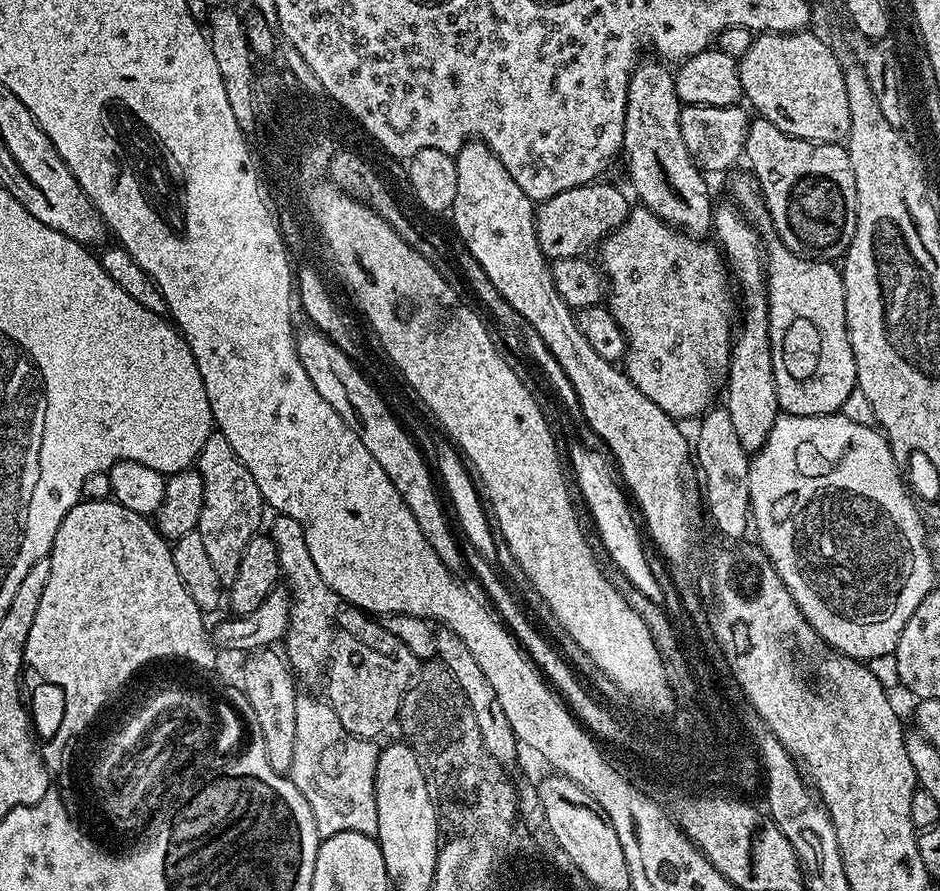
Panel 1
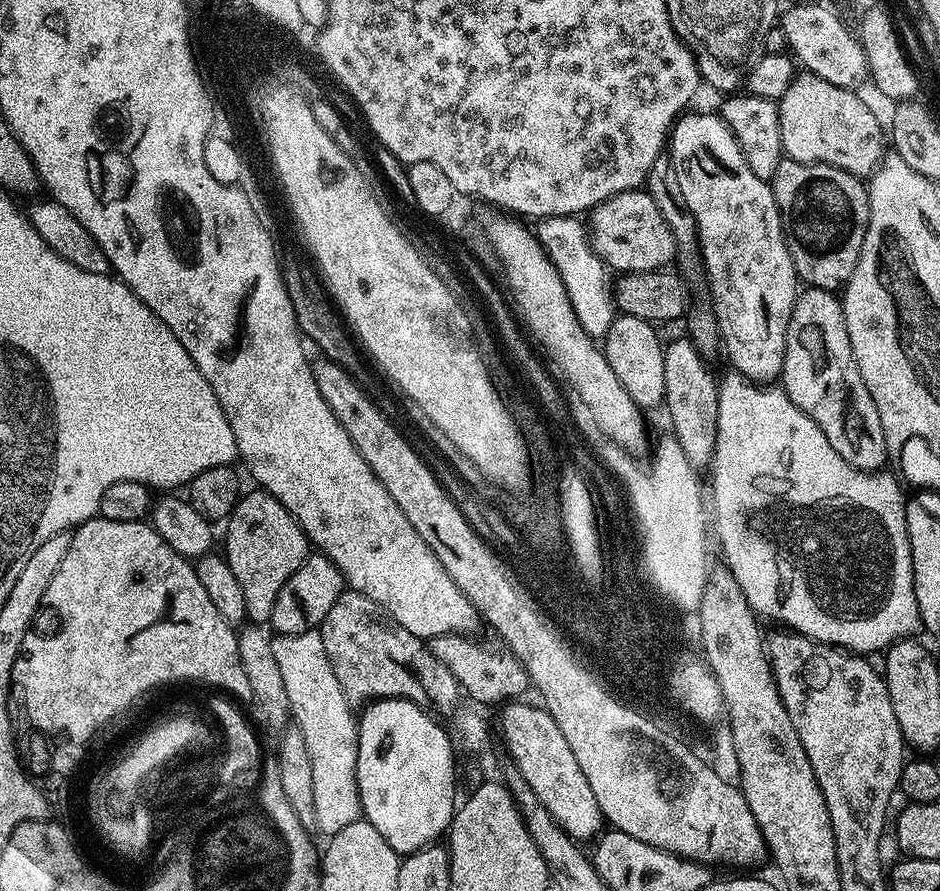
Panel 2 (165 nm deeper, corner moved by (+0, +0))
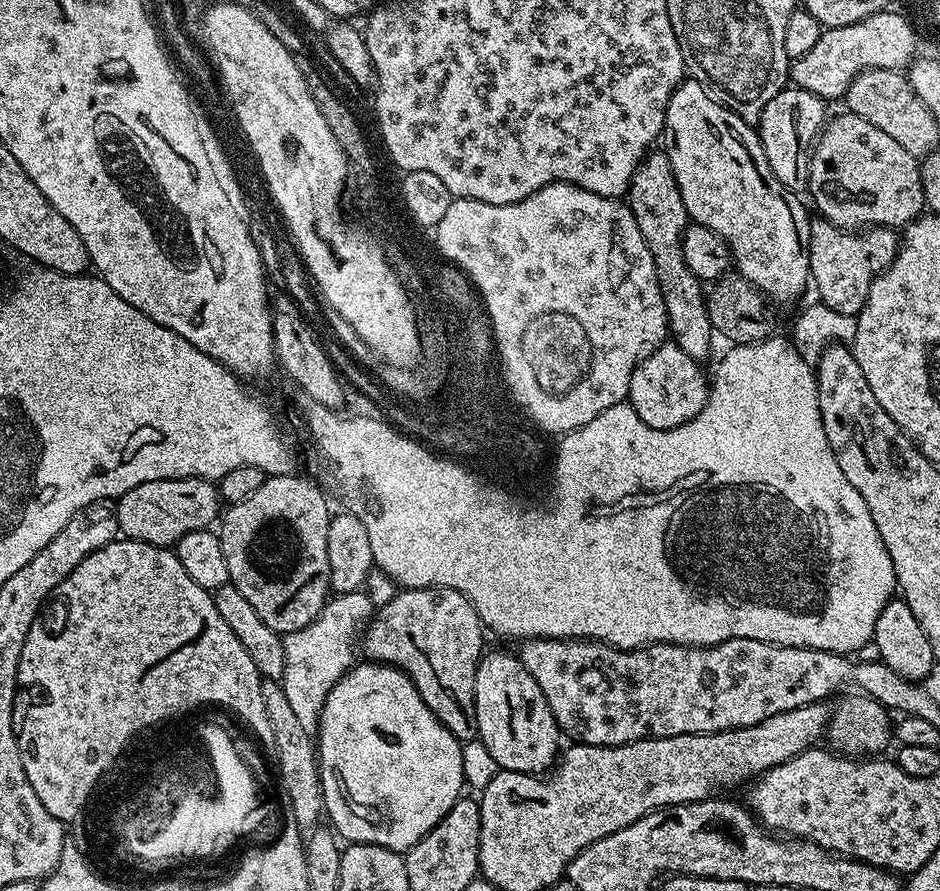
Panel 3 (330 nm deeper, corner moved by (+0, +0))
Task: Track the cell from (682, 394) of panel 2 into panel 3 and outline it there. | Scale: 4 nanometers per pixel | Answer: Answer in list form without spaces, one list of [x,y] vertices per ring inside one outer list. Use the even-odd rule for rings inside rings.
[[[662,150],[649,151],[643,162],[634,170],[632,181],[628,184],[626,193],[628,209],[632,211],[634,227],[640,231],[650,254],[654,258],[654,266],[658,274],[658,286],[666,306],[668,315],[668,331],[671,343],[678,345],[690,358],[701,362],[707,361],[708,351],[712,348],[714,329],[708,317],[706,303],[706,288],[698,277],[692,273],[690,266],[686,266],[684,257],[684,232],[690,223],[686,202],[682,202],[682,192],[678,190],[678,182],[674,178],[674,170],[670,166],[670,158]]]

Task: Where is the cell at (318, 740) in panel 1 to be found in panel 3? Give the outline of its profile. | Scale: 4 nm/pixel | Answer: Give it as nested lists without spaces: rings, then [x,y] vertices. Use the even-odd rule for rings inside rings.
[[[367,591],[337,592],[329,599],[324,608],[310,622],[310,626],[302,626],[302,630],[283,633],[286,650],[286,670],[284,671],[284,693],[290,701],[290,707],[302,726],[315,729],[320,722],[320,711],[324,709],[326,698],[336,683],[353,667],[352,640],[365,631],[366,625],[374,615],[372,599]]]

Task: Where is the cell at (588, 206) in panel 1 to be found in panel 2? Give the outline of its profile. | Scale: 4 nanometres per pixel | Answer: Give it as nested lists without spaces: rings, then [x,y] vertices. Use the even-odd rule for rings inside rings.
[[[635,188],[606,198],[591,209],[586,220],[592,249],[601,256],[613,273],[654,272],[669,267],[676,260],[676,239],[662,218],[662,210],[648,191]]]

